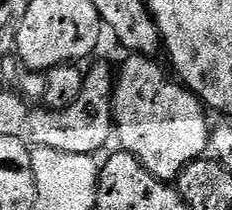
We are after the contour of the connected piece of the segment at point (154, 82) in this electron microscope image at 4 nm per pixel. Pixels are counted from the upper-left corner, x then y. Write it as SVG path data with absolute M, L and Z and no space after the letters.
M131 54L126 58L128 60L124 62L123 69L118 69L115 94L111 97L114 139L117 144L119 140L118 147L122 151L137 157L145 166L145 170L149 170L149 174L153 174L158 180L178 181L183 168L206 153L212 125L207 124L208 113L205 111L205 105L182 83L174 79L167 80L168 69L154 64L156 61L152 57Z

